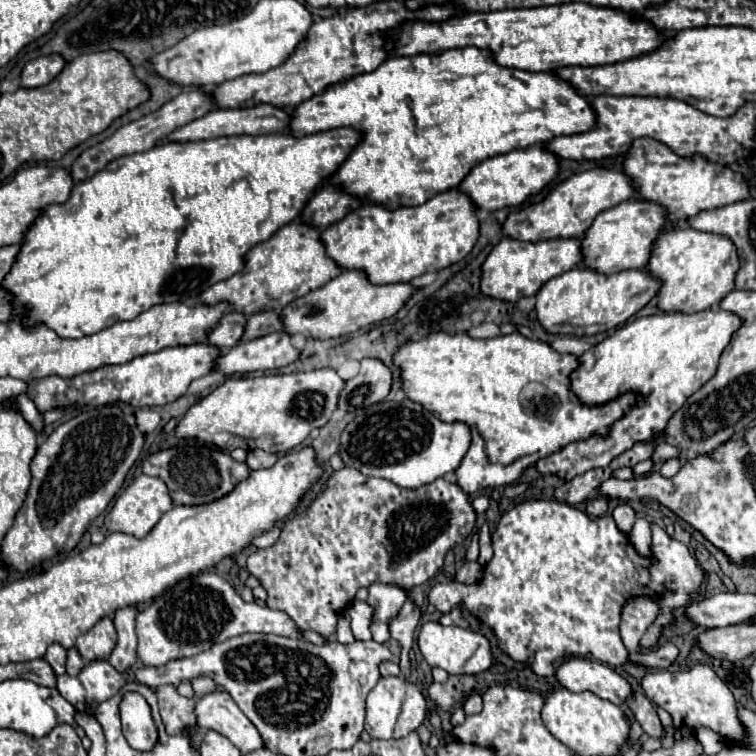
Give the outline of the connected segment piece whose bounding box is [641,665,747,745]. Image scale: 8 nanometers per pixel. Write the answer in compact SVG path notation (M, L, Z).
M695 665L691 669L677 671L677 673L671 673L671 671L647 673L641 685L647 699L671 715L675 741L695 735L699 727L709 727L721 737L735 741L737 745L743 745L747 731L745 727L741 727L741 721L737 719L737 703L733 699L733 693L709 665Z

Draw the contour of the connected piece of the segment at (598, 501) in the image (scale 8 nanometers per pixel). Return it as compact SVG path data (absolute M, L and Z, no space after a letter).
M603 497L589 499L585 505L587 505L587 513L593 517L601 517L607 513L607 499L603 499Z

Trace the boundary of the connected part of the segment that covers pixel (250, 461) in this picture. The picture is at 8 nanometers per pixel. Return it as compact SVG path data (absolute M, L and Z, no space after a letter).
M253 449L247 453L247 467L249 469L263 469L263 467L271 467L277 461L277 455L261 451L261 449Z

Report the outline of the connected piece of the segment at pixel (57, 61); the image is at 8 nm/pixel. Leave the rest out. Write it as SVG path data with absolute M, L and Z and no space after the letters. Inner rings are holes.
M57 53L37 57L25 65L21 73L21 87L41 87L53 81L63 67L65 67L65 59L61 59L61 55Z

